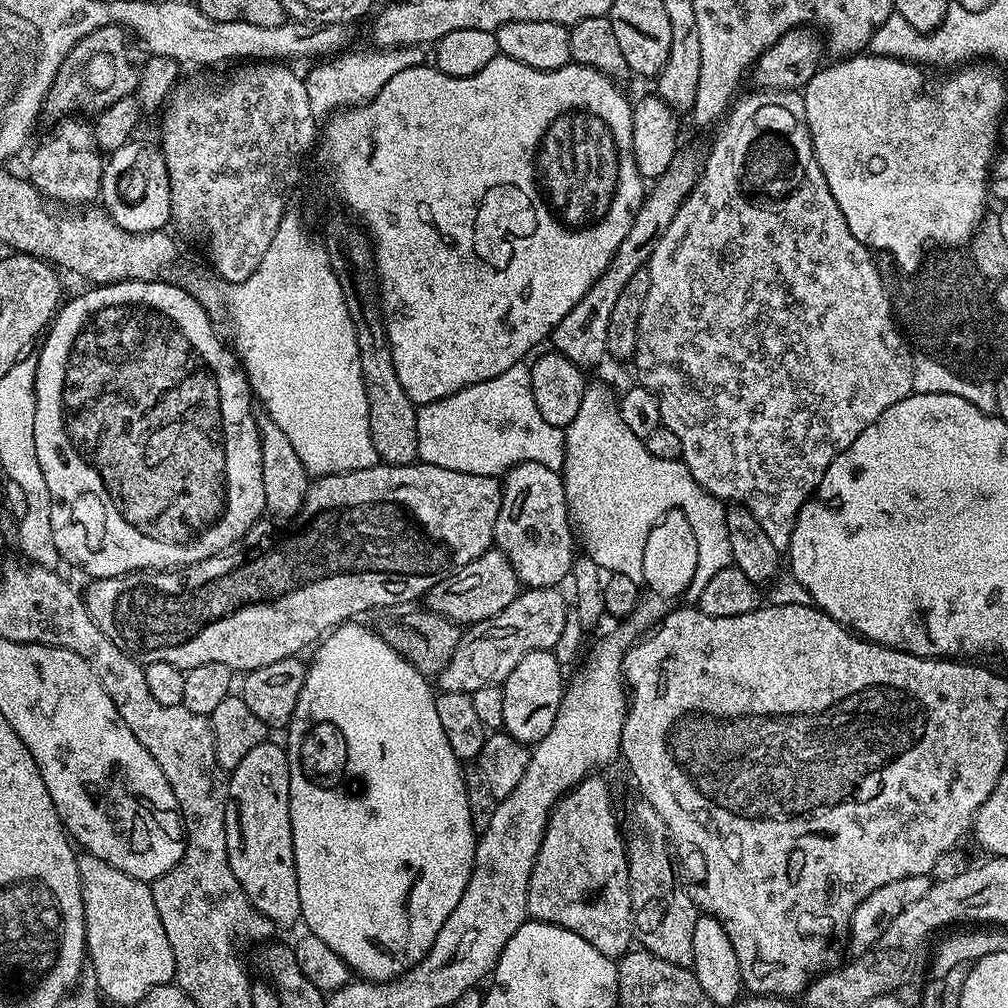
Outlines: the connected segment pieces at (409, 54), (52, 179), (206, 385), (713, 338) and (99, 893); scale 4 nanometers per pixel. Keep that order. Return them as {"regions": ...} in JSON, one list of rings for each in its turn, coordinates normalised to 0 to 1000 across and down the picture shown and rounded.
{"regions":[[[[410,47],[366,49],[363,52],[336,53],[318,61],[317,63],[321,63],[312,66],[305,74],[303,73],[301,81],[304,95],[308,100],[308,109],[313,115],[321,117],[330,111],[364,102],[373,95],[375,89],[390,76],[391,72],[406,66],[407,62],[414,59],[412,54],[414,51]]],[[[75,117],[79,119],[63,119],[60,124],[57,125],[56,128],[52,131],[52,139],[48,139],[44,144],[41,145],[40,148],[37,149],[36,152],[33,153],[32,156],[28,159],[28,171],[26,170],[27,178],[32,180],[33,185],[37,187],[39,190],[43,192],[43,194],[48,195],[49,199],[55,200],[60,204],[87,204],[92,201],[99,193],[99,182],[101,181],[101,173],[103,172],[103,164],[104,160],[101,158],[101,151],[99,147],[95,144],[94,133],[92,131],[92,124],[90,122],[85,121],[83,117]]],[[[162,277],[158,278],[122,278],[116,282],[101,282],[88,285],[88,290],[75,294],[71,299],[64,301],[59,307],[51,323],[47,326],[42,340],[39,342],[40,349],[37,357],[36,393],[37,406],[34,416],[34,438],[35,445],[38,448],[39,461],[42,464],[42,471],[46,474],[47,485],[50,486],[50,521],[53,527],[53,536],[64,557],[71,559],[73,563],[88,567],[88,572],[100,575],[101,573],[113,573],[124,571],[130,567],[150,567],[152,565],[174,565],[188,560],[195,560],[220,546],[224,546],[232,538],[236,538],[248,526],[248,522],[254,519],[263,511],[262,487],[260,486],[260,446],[258,445],[258,428],[254,422],[255,410],[250,409],[252,401],[252,390],[250,382],[246,380],[246,370],[242,368],[238,357],[229,344],[226,345],[218,338],[210,317],[206,314],[206,306],[189,294],[178,281],[163,282]]],[[[746,89],[743,95],[736,95],[725,104],[717,120],[718,128],[707,141],[702,160],[697,160],[686,192],[677,200],[673,212],[669,212],[669,220],[665,220],[661,232],[653,236],[649,252],[645,252],[641,263],[645,288],[641,292],[641,304],[637,304],[637,315],[633,315],[629,362],[635,376],[632,377],[634,384],[645,387],[655,397],[658,424],[673,431],[673,438],[677,438],[677,455],[687,473],[706,492],[717,493],[718,484],[730,484],[730,492],[734,495],[731,497],[746,507],[748,514],[752,514],[752,522],[756,522],[763,532],[764,539],[778,550],[784,542],[788,518],[796,502],[815,478],[815,470],[819,470],[825,455],[835,450],[835,446],[839,446],[839,442],[843,442],[843,438],[847,438],[847,435],[851,435],[851,431],[855,431],[855,427],[859,427],[875,407],[904,393],[906,384],[902,380],[901,348],[885,326],[881,301],[869,270],[862,262],[863,247],[843,232],[843,224],[839,224],[839,216],[835,216],[835,208],[831,208],[831,200],[827,200],[819,177],[815,177],[800,121],[797,94],[793,90]]],[[[79,847],[75,854],[83,892],[85,948],[95,968],[95,979],[104,993],[134,998],[149,982],[175,970],[173,942],[169,942],[169,931],[161,923],[153,887],[144,874],[121,867],[101,851]]]]}

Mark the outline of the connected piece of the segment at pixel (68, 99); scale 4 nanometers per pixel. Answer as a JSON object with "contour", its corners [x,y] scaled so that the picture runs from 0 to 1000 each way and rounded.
{"contour":[[[116,24],[101,26],[76,42],[62,62],[54,76],[54,99],[56,95],[58,102],[68,103],[79,113],[98,113],[111,102],[134,92],[144,59],[144,49],[132,43],[124,29]]]}

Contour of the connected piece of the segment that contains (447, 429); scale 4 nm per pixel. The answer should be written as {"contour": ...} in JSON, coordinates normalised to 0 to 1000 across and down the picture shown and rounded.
{"contour":[[[521,360],[511,361],[482,379],[460,384],[435,399],[418,402],[414,406],[416,450],[418,459],[453,466],[454,469],[478,470],[495,473],[510,461],[534,458],[543,465],[557,467],[561,458],[561,433],[559,426],[547,423],[534,408],[530,399],[527,366]]]}

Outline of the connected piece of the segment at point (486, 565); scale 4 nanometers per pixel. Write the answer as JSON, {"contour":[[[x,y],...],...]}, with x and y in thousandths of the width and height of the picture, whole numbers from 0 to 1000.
{"contour":[[[485,546],[472,556],[467,556],[459,565],[434,577],[423,589],[423,603],[455,621],[463,621],[490,613],[490,609],[502,605],[502,601],[506,601],[506,597],[510,597],[517,586],[516,574],[510,569],[510,562],[506,562],[502,550]]]}

